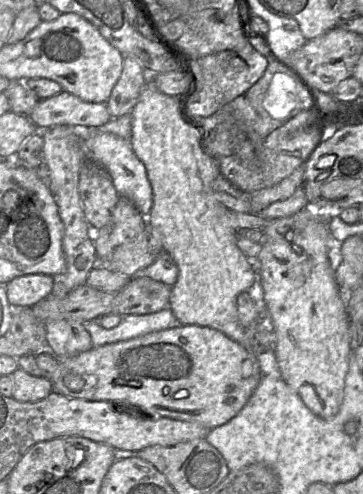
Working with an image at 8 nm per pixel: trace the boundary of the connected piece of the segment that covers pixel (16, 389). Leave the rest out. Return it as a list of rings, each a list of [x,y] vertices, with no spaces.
[[[21,368],[13,373],[13,395],[19,402],[37,402],[53,392],[52,382],[41,376],[35,377]]]

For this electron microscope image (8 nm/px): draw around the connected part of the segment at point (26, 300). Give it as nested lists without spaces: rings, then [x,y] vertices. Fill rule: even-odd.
[[[28,274],[12,279],[4,287],[13,308],[31,308],[51,294],[53,285],[50,275]]]

